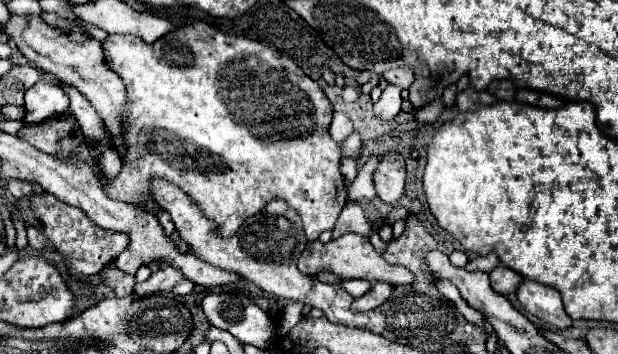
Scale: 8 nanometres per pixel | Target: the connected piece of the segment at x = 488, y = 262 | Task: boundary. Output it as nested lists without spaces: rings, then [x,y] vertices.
[[[492,252],[492,254],[486,254],[486,256],[474,256],[474,258],[466,264],[466,268],[468,268],[470,272],[474,272],[474,270],[490,272],[490,270],[496,268],[498,264],[500,264],[500,260],[498,260],[498,256]]]

